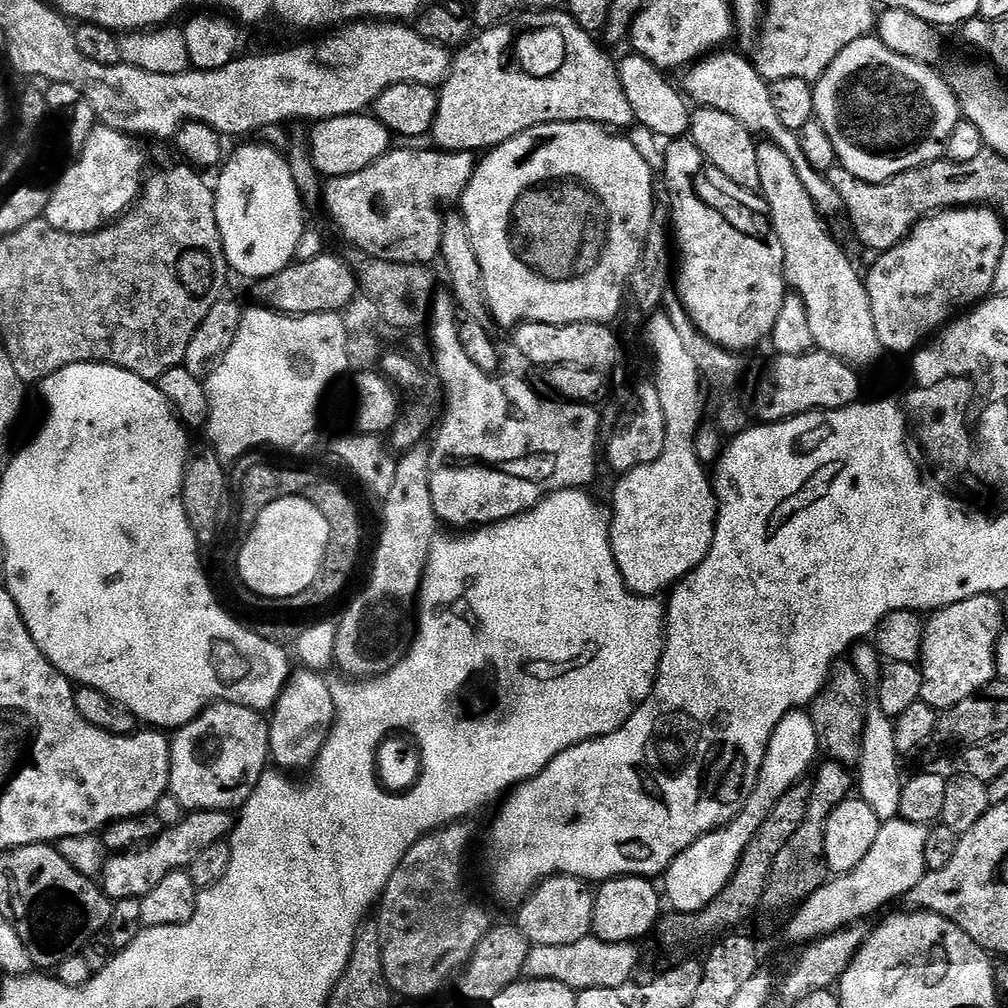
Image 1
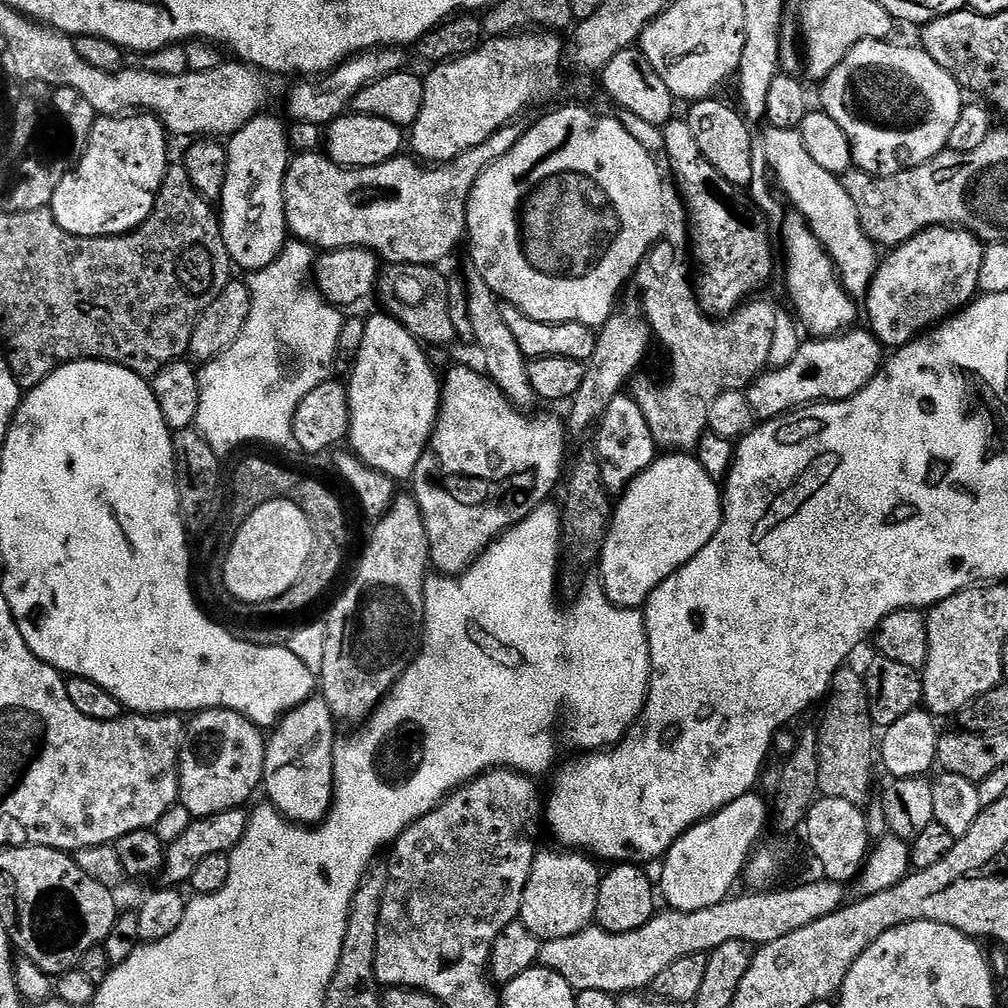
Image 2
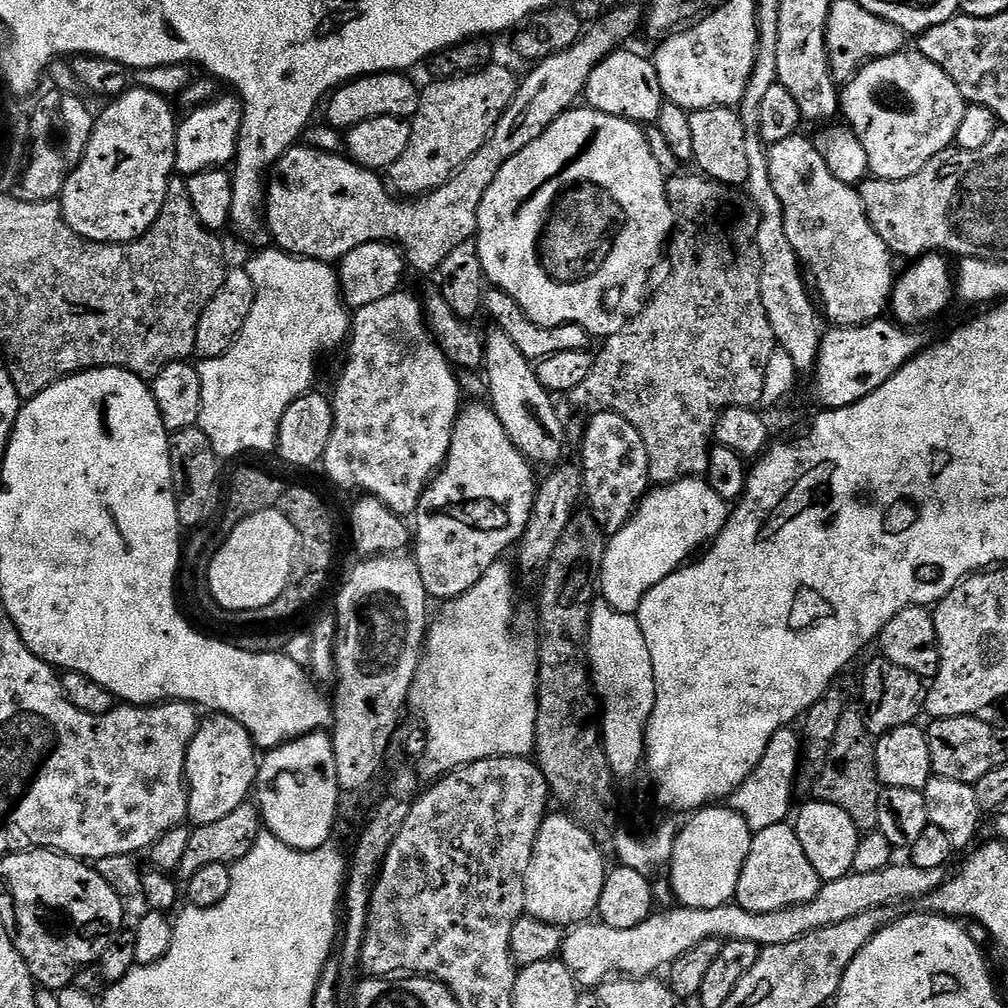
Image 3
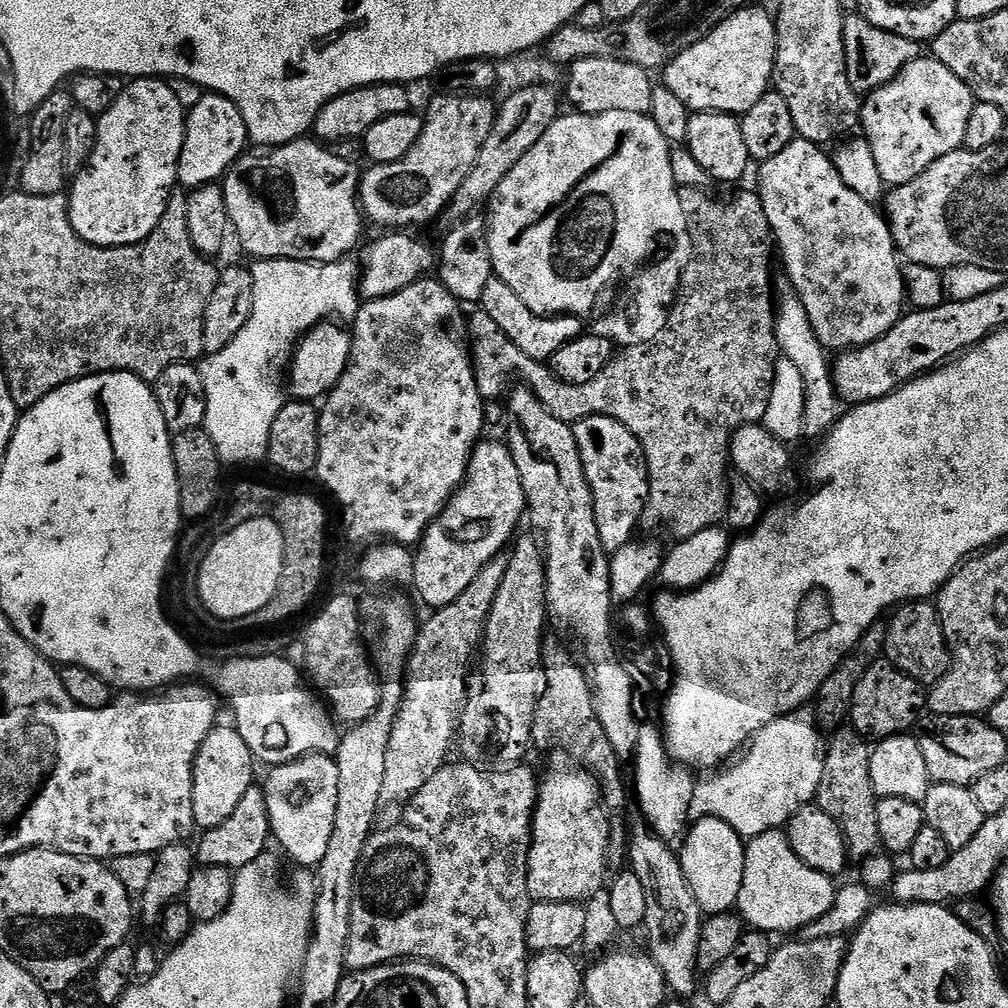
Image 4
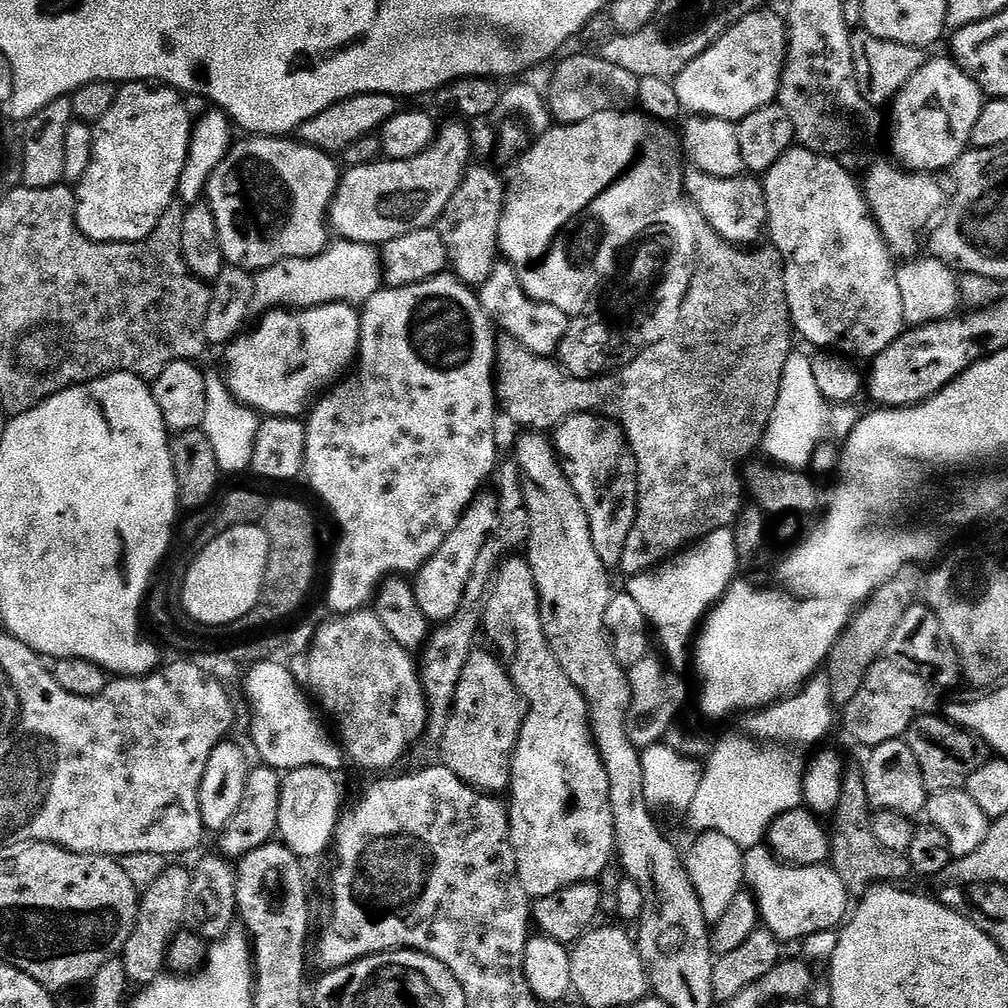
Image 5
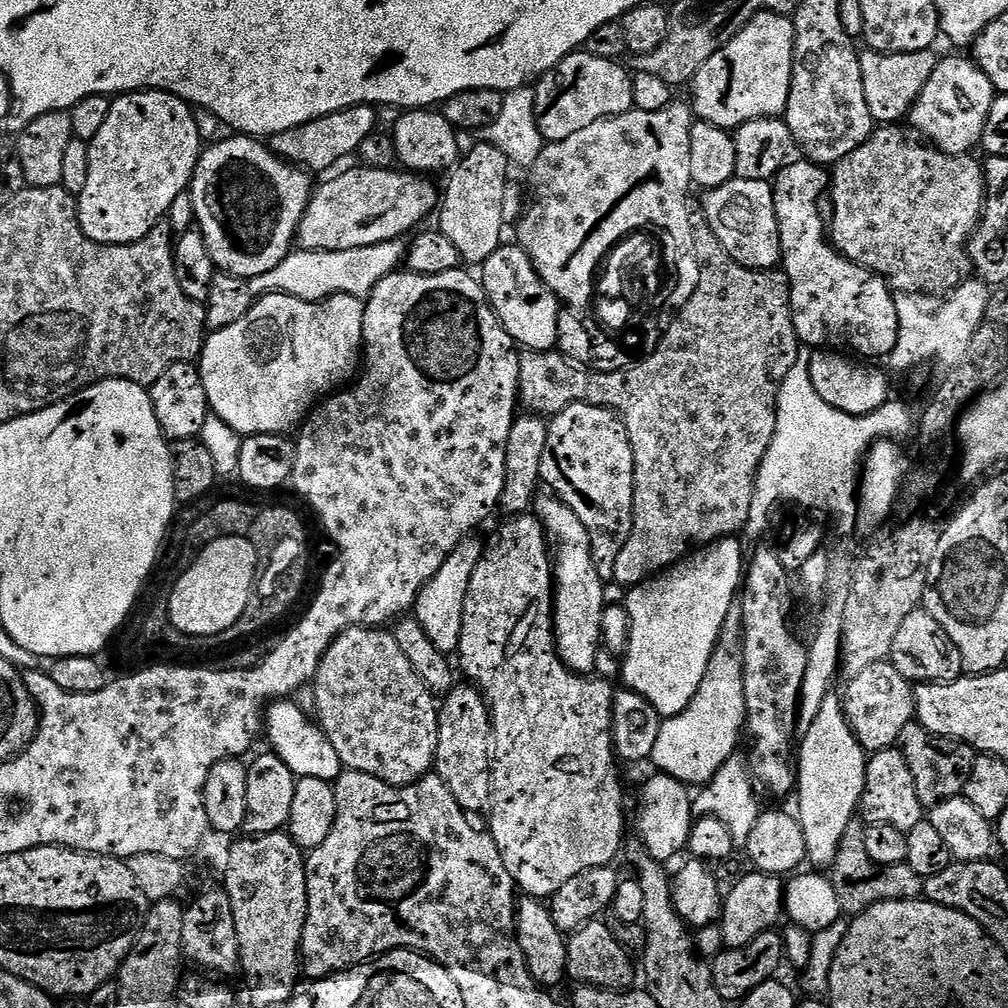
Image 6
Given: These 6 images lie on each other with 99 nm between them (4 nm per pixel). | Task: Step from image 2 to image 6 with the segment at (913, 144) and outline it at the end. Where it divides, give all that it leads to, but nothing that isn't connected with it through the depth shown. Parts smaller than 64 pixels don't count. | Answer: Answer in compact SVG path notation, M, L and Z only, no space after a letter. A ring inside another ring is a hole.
M948 56L945 60L943 57L937 63L934 74L930 74L930 82L926 82L922 94L918 94L910 113L911 127L925 141L952 156L971 153L972 147L980 144L990 106L998 95L990 78L977 66L975 60L964 56Z

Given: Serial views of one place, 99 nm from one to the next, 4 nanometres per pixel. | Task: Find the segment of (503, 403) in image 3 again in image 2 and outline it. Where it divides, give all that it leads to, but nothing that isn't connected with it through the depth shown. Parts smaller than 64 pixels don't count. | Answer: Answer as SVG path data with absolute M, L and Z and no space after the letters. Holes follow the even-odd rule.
M469 267L467 271L468 297L466 298L466 306L470 306L470 322L474 329L475 347L480 347L480 352L484 355L483 371L499 386L502 394L513 406L524 410L527 404L537 403L538 400L530 386L529 359L522 354L514 334L510 334L510 326L506 326L506 318L502 318L501 301L494 294L494 290L490 290L490 286L486 286L482 274L476 268Z

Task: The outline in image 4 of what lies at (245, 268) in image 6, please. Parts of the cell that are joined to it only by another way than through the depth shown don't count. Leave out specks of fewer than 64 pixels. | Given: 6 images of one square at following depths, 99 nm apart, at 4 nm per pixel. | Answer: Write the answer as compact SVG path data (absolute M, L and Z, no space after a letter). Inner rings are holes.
M301 138L291 140L289 144L278 144L269 147L261 156L252 157L251 154L245 154L240 159L232 163L231 168L224 173L222 177L222 187L225 196L226 210L228 211L228 223L231 231L236 232L240 239L240 248L246 255L252 256L253 261L258 260L309 260L315 264L329 264L335 260L345 259L361 243L360 235L364 232L366 217L360 207L360 178L361 169L356 169L357 165L351 160L338 158L338 154L331 147L317 142L312 138Z

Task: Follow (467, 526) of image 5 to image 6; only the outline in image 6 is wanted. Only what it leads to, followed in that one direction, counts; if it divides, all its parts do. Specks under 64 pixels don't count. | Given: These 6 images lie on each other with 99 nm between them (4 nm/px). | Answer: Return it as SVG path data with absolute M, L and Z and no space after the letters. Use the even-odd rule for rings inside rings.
M466 538L453 550L450 558L442 562L442 570L434 574L424 583L424 589L418 594L414 617L422 629L434 642L434 646L445 654L452 654L459 649L462 638L462 614L466 610L466 594L470 590L470 578L474 578L474 570L478 562L486 554L485 545L479 544L476 538Z

